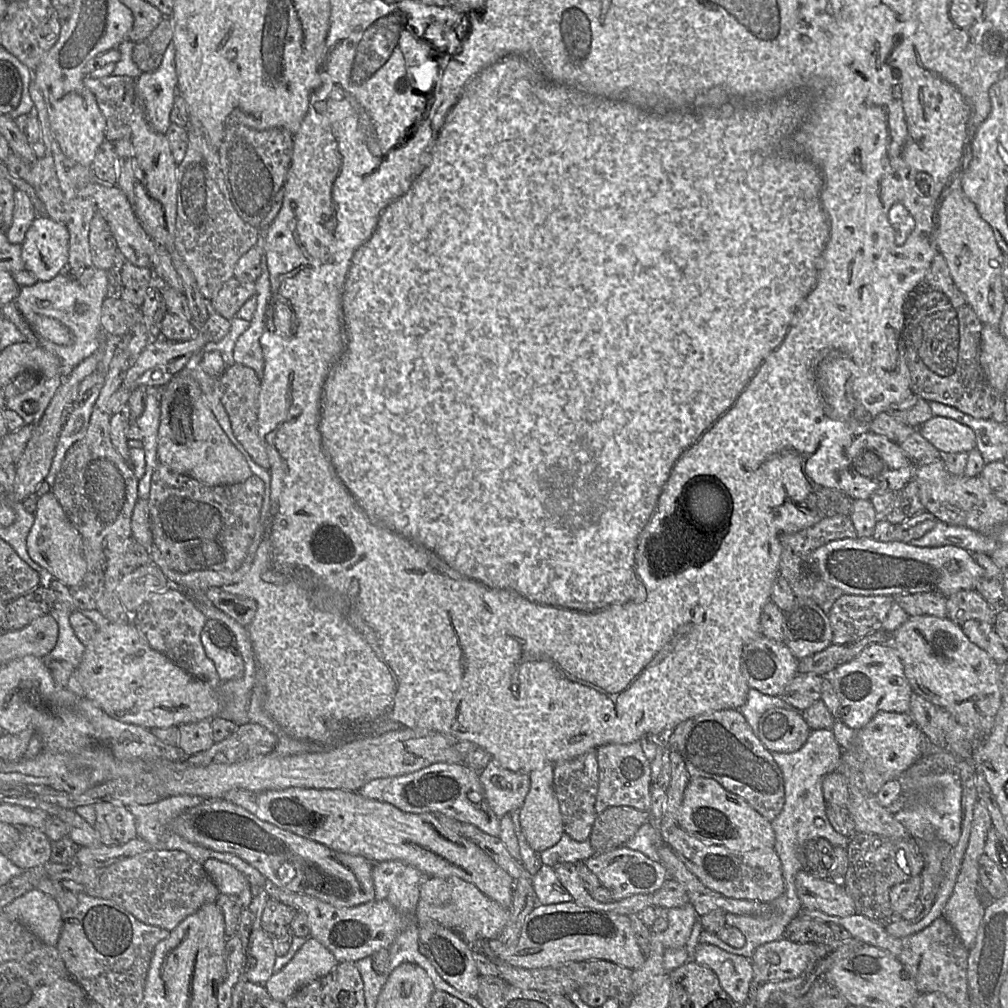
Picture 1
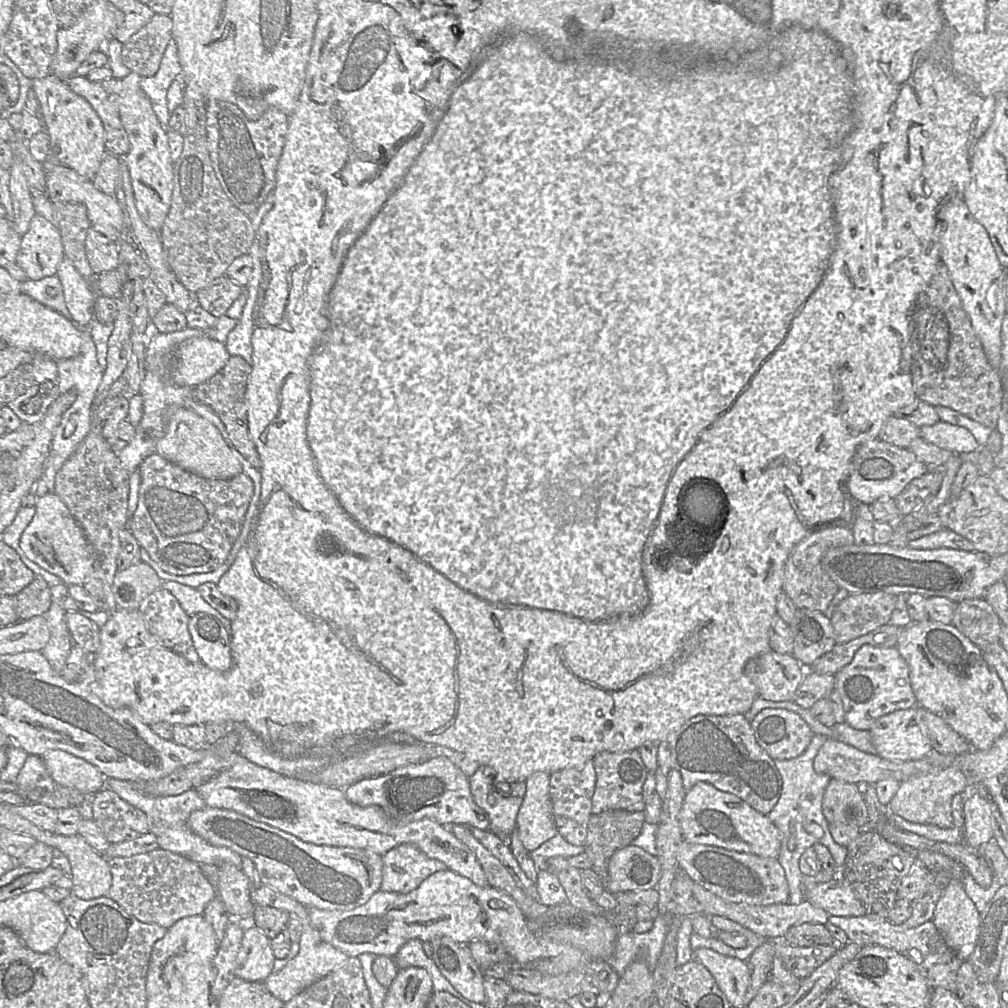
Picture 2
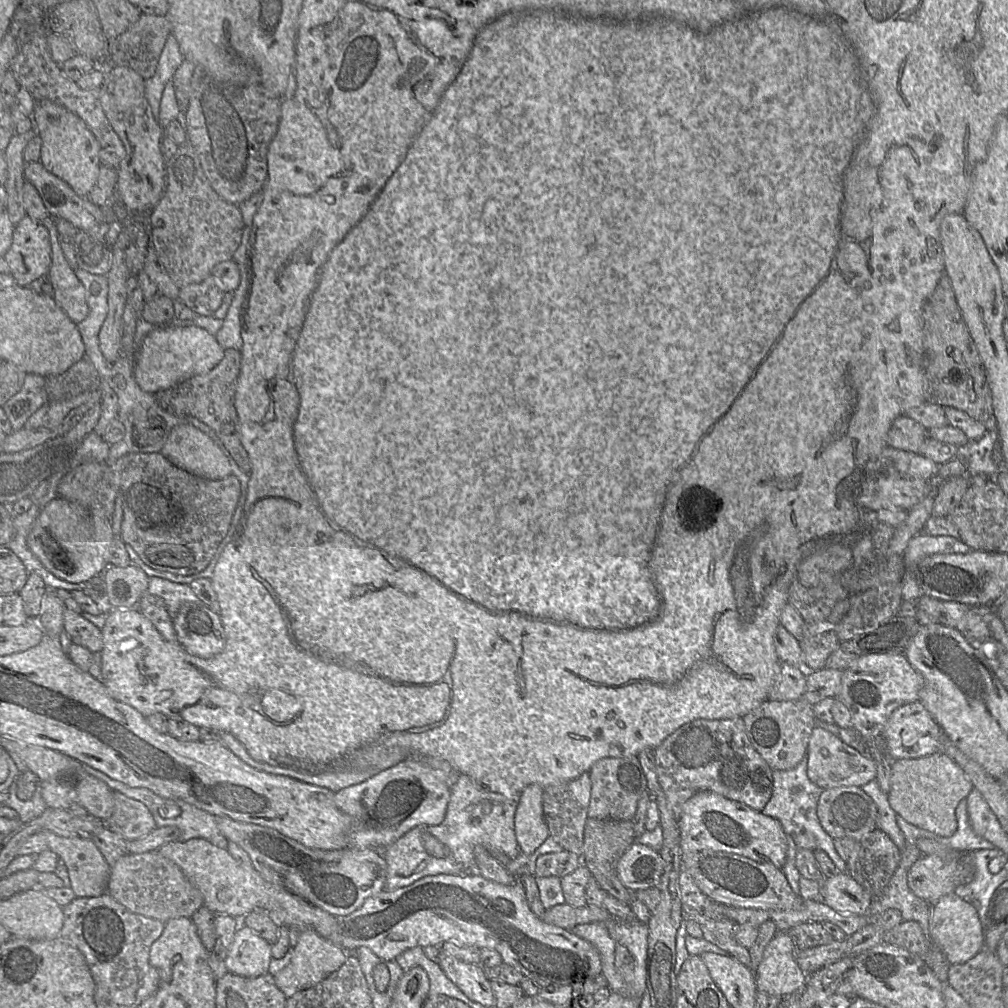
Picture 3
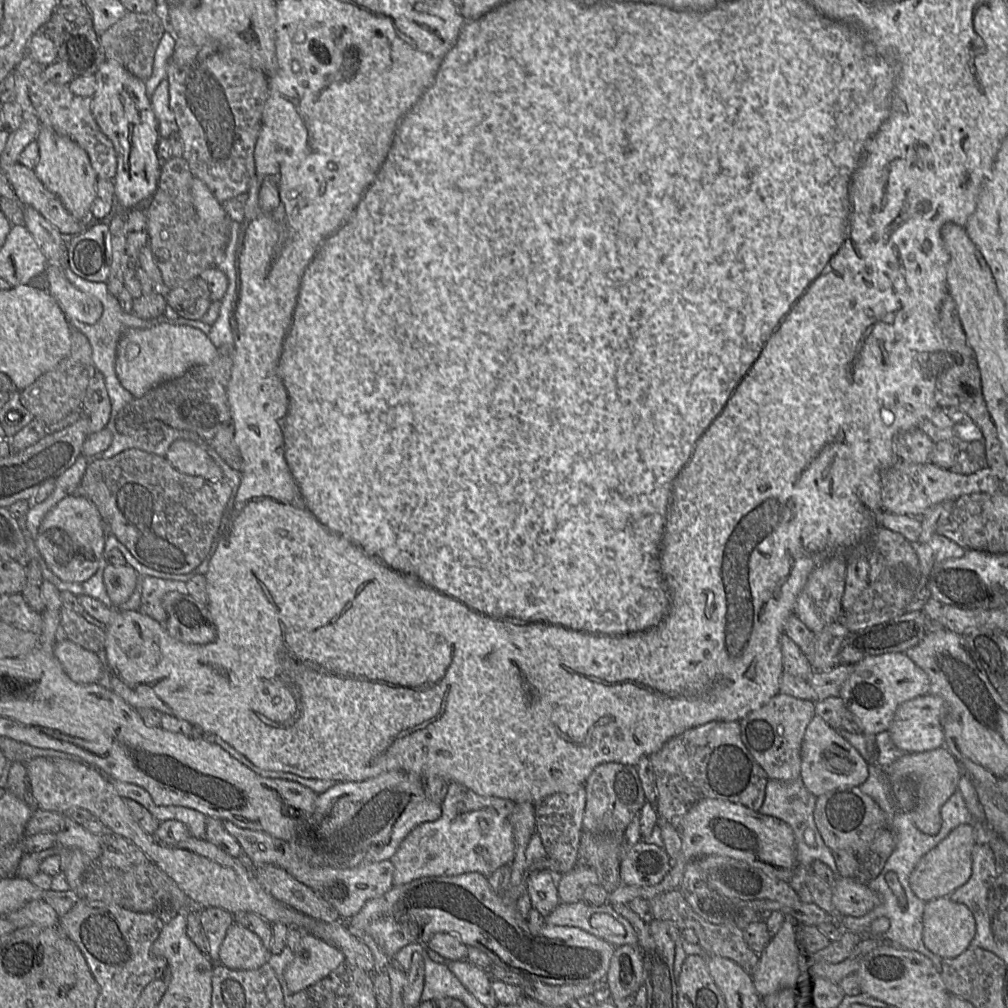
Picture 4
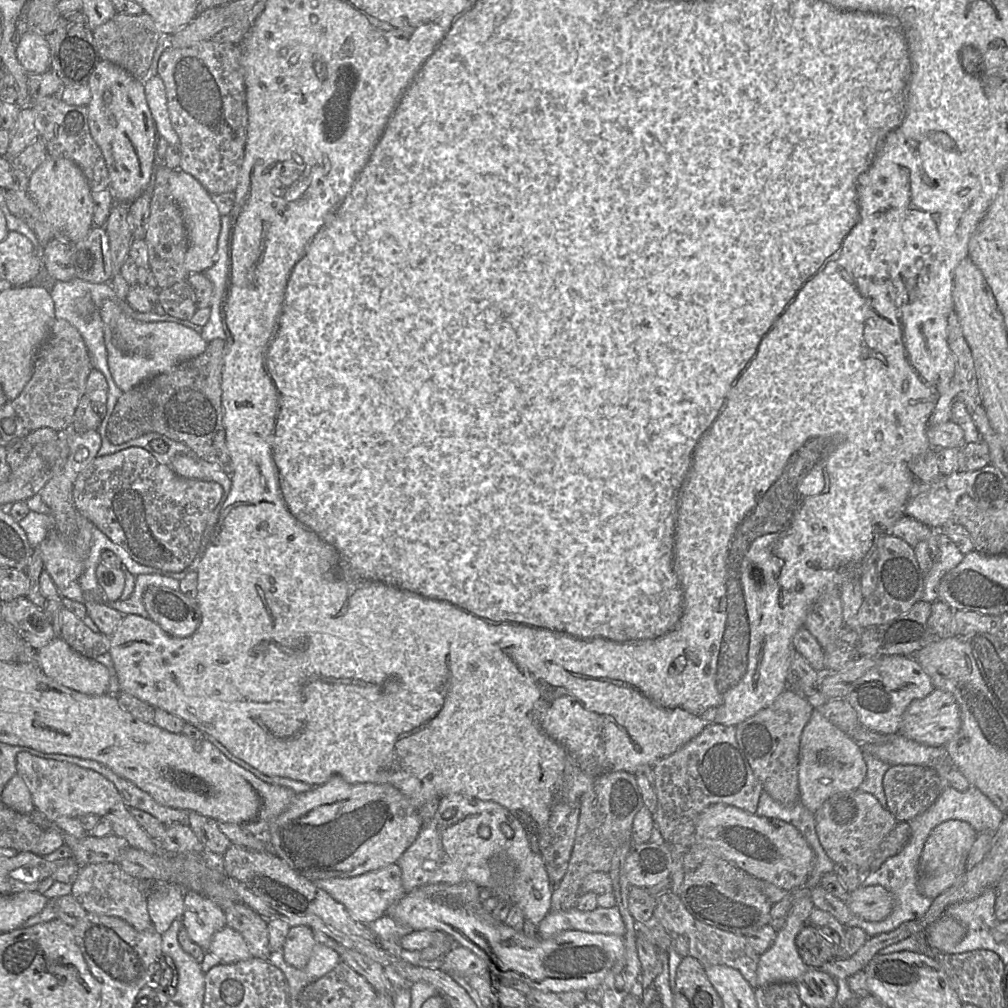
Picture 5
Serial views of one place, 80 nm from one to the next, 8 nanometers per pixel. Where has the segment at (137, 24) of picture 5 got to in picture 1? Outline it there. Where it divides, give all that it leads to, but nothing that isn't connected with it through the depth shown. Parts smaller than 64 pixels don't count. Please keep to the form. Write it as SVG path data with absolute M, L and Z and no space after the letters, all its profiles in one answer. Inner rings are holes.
M165 16L146 39L135 44L132 59L142 73L153 72L159 67L172 34L172 20Z

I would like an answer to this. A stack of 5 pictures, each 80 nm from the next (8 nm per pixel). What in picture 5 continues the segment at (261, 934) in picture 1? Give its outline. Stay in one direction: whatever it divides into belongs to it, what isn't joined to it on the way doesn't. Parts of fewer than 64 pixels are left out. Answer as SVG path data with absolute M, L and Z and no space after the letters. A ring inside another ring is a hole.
M227 926L214 934L206 952L218 957L225 964L253 958L242 935Z

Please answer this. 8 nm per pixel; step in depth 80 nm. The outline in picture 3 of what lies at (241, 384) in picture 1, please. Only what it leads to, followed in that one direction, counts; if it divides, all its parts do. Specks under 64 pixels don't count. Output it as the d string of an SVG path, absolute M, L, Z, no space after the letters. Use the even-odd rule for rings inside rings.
M228 348L225 349L221 362L206 374L196 375L175 386L155 393L159 405L166 411L176 415L178 418L195 418L210 427L218 438L218 445L234 461L243 472L251 471L249 455L240 440L240 422L235 408L235 393L237 381L241 370L240 351Z

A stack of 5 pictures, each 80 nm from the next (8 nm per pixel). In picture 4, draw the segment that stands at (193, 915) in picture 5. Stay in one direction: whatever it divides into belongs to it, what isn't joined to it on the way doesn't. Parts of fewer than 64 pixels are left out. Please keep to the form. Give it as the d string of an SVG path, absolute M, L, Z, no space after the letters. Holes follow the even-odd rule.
M208 907L200 910L200 921L209 943L209 959L214 964L219 962L220 947L228 928L235 923L234 916L222 908Z

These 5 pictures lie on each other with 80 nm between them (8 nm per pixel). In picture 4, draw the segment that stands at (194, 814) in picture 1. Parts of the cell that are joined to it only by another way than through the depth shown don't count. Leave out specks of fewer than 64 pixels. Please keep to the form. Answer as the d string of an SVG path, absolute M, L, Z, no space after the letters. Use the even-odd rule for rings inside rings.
M230 821L222 823L225 830L238 841L244 855L254 867L270 864L284 869L296 880L320 894L337 911L340 919L349 920L368 900L382 896L393 887L394 866L389 860L344 869L312 864L298 855L296 840L285 841L262 831L239 827Z

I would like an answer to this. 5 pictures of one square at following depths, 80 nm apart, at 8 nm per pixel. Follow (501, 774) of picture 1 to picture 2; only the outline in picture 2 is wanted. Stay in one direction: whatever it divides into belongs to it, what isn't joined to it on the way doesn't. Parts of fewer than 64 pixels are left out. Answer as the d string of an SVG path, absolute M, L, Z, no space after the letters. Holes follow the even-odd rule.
M489 766L480 768L469 777L473 799L489 818L489 831L510 846L516 817L526 793L526 781L498 784L496 772Z

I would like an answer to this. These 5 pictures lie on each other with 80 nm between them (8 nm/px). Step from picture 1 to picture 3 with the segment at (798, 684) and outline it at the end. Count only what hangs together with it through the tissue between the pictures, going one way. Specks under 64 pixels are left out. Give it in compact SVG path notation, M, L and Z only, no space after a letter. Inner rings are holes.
M833 668L808 671L806 690L802 699L814 706L825 698L838 697L843 671Z

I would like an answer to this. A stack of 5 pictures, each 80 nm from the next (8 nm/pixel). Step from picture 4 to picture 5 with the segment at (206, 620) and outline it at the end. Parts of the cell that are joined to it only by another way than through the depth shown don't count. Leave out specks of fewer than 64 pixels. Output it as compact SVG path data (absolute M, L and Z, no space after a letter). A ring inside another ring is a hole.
M152 585L144 591L142 601L149 618L172 636L191 636L200 625L201 613L196 599L179 590Z

